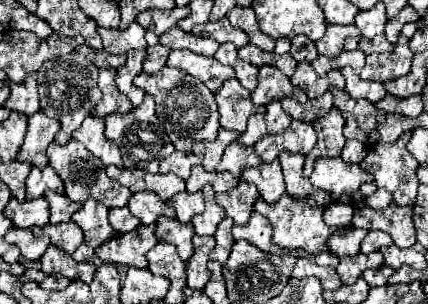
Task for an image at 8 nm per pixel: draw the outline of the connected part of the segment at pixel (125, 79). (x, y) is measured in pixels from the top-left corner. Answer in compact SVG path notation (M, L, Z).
M131 50L131 52L127 54L127 64L125 64L121 70L117 70L117 80L115 80L115 84L117 84L119 92L125 94L125 96L131 100L133 108L139 108L141 102L143 102L143 96L145 96L143 90L137 90L137 88L133 86L133 78L143 70L143 68L141 68L141 66L143 66L143 60L145 60L145 52L143 52L143 50Z

